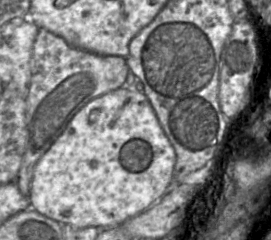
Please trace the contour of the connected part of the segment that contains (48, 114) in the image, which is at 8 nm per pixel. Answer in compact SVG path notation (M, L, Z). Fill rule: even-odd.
M39 28L33 45L30 72L26 114L28 141L16 180L20 193L28 198L34 168L40 158L85 104L122 87L129 68L126 58L101 56L76 48L52 32Z

